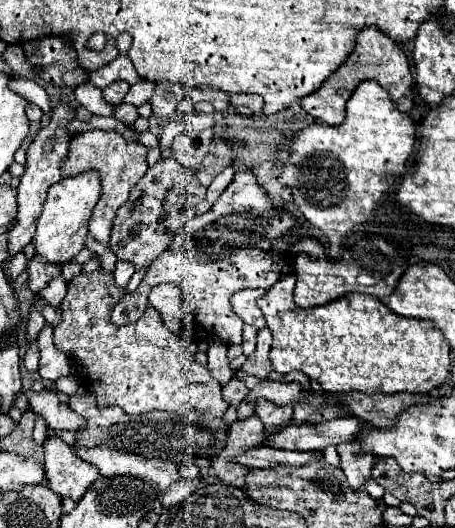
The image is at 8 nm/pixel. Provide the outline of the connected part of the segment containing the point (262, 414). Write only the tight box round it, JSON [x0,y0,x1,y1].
[256,399,292,429]

